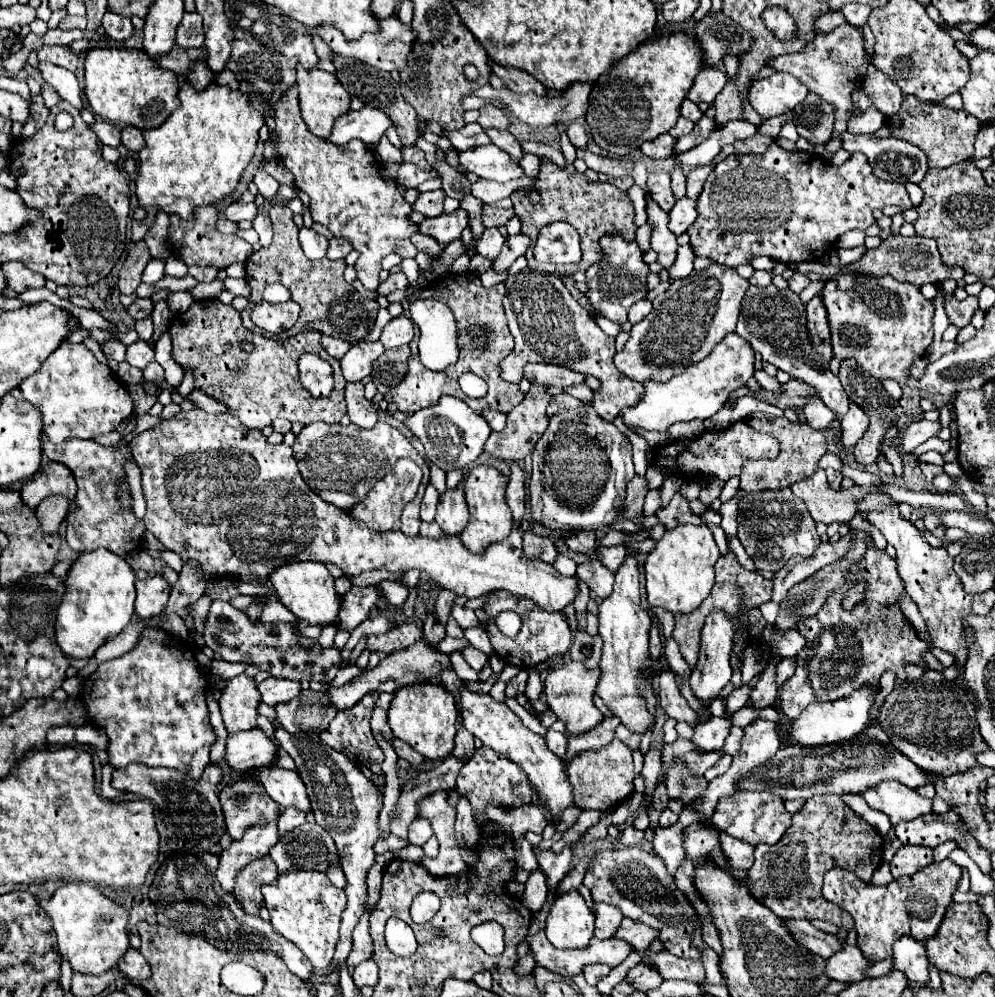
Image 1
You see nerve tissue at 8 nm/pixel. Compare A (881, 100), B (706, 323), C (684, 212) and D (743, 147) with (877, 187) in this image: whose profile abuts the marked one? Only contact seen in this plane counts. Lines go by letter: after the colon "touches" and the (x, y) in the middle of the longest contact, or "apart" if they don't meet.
A: apart
B: touches (725, 265)
C: touches (696, 216)
D: touches (744, 154)

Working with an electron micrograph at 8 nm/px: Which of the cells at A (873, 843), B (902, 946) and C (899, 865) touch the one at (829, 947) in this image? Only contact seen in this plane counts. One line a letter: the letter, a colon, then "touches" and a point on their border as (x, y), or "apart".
A: touches (799, 918)
B: apart
C: apart

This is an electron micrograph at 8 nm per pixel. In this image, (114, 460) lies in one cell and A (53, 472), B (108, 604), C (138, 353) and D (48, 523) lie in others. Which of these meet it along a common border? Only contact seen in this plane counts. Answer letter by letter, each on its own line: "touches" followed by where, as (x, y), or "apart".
A: touches (72, 475)
B: touches (106, 549)
C: apart
D: touches (68, 511)

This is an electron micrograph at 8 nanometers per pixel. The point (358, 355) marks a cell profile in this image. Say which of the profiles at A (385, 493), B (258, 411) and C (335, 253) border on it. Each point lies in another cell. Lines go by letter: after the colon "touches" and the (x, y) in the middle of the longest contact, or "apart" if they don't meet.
A: apart
B: touches (341, 370)
C: apart

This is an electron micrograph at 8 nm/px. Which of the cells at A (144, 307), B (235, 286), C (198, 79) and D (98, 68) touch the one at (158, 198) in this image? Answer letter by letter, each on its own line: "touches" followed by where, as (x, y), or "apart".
A: apart
B: apart
C: touches (195, 87)
D: touches (171, 113)

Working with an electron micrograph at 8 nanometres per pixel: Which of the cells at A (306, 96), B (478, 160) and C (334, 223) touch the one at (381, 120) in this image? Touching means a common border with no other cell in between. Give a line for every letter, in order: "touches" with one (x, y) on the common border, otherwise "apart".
A: touches (337, 122)
B: apart
C: touches (348, 142)

